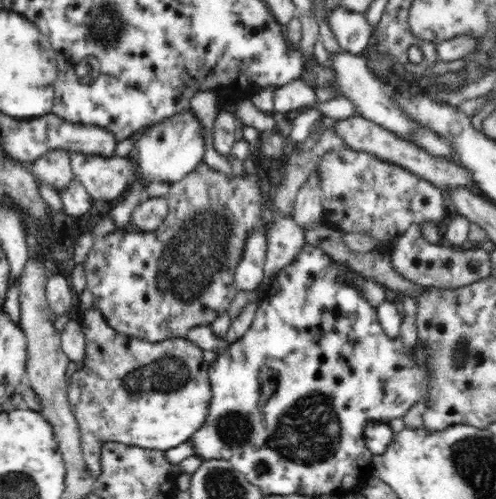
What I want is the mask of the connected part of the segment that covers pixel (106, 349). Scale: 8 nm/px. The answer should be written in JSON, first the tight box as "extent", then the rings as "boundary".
{"extent":[67,309,213,477],"boundary":[[[89,309],[83,318],[83,332],[86,335],[84,367],[74,370],[68,377],[67,392],[69,405],[79,425],[84,459],[94,477],[100,473],[102,443],[118,442],[165,453],[190,440],[204,425],[213,396],[209,383],[209,364],[204,359],[204,351],[186,338],[150,343],[148,340],[124,335],[108,326],[99,309]]]}

